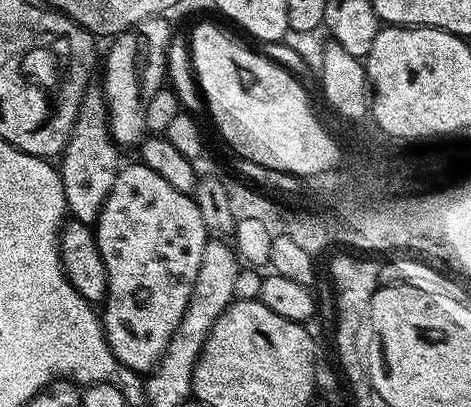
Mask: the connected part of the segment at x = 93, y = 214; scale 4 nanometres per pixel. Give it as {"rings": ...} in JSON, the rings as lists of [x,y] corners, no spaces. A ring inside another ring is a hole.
{"rings":[[[89,89],[83,95],[77,121],[59,159],[62,192],[65,193],[67,210],[72,218],[88,225],[93,225],[99,218],[101,205],[112,191],[113,181],[121,166],[118,153],[108,129],[106,100],[100,90]]]}

